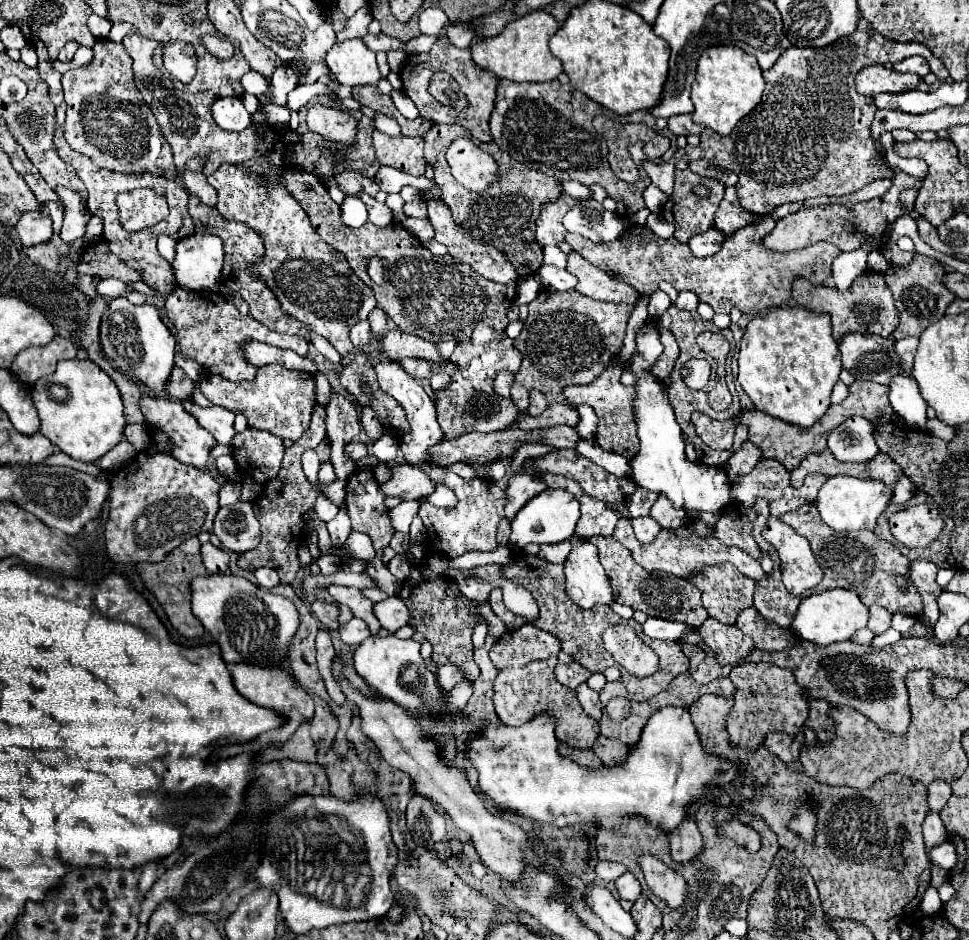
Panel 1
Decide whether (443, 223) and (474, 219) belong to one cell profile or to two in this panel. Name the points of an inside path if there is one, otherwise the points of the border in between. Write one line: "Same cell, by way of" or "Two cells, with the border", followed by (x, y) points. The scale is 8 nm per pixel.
Two cells, with the border (441, 198), (452, 210), (453, 218), (460, 227), (472, 233), (474, 239), (496, 247), (510, 261)

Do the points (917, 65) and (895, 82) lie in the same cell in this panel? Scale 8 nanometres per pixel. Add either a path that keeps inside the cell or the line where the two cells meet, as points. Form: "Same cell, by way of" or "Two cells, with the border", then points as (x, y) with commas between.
Two cells, with the border (893, 69), (895, 71), (898, 71), (899, 73), (913, 73), (919, 75), (922, 78)

